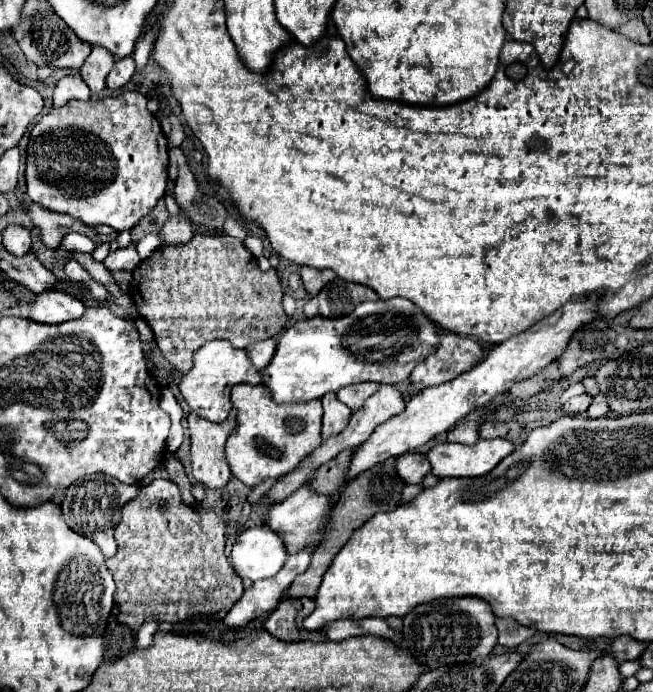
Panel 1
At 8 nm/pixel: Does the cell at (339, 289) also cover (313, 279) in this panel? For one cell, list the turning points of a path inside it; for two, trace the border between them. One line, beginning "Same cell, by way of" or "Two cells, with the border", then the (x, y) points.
Two cells, with the border (308, 297), (314, 297), (316, 296), (316, 294), (319, 294), (320, 290), (323, 290), (330, 282), (333, 282), (337, 277)

